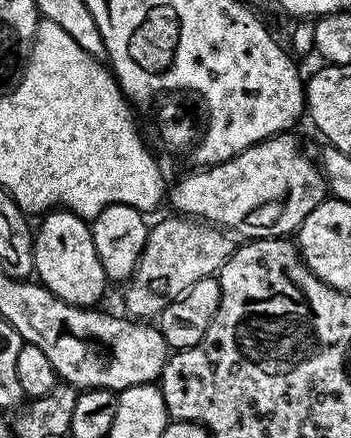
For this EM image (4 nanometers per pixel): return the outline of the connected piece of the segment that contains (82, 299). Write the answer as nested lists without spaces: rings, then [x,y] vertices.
[[[57,208],[39,219],[40,230],[35,231],[32,251],[34,252],[34,274],[54,296],[66,300],[66,304],[92,308],[110,285],[108,273],[102,268],[102,260],[92,239],[92,227],[83,218],[69,210]]]

